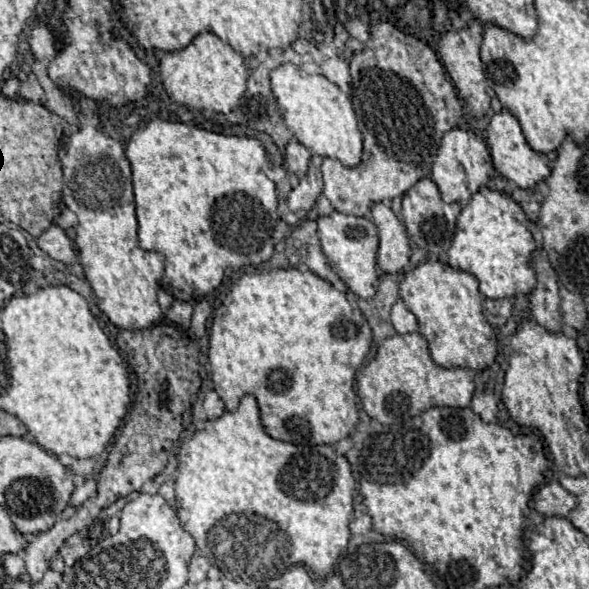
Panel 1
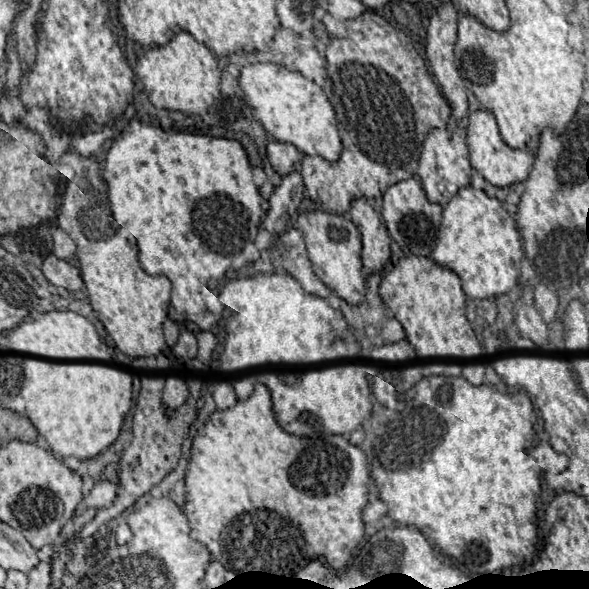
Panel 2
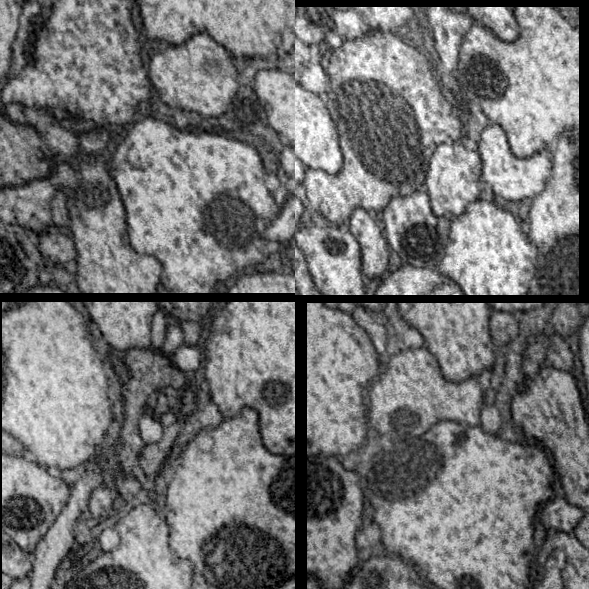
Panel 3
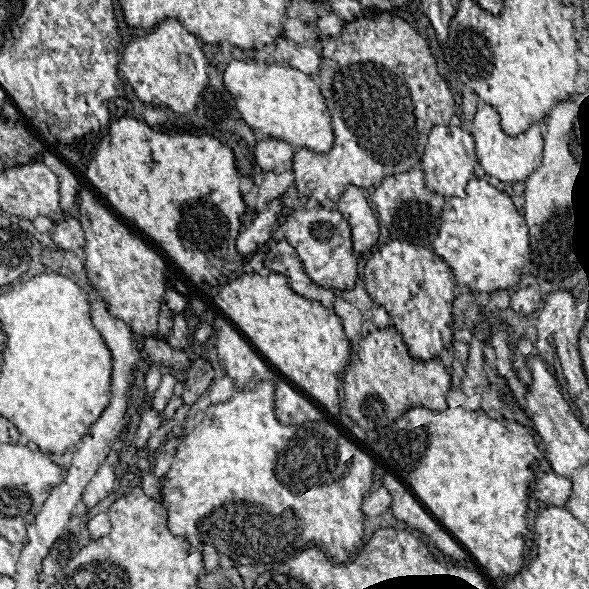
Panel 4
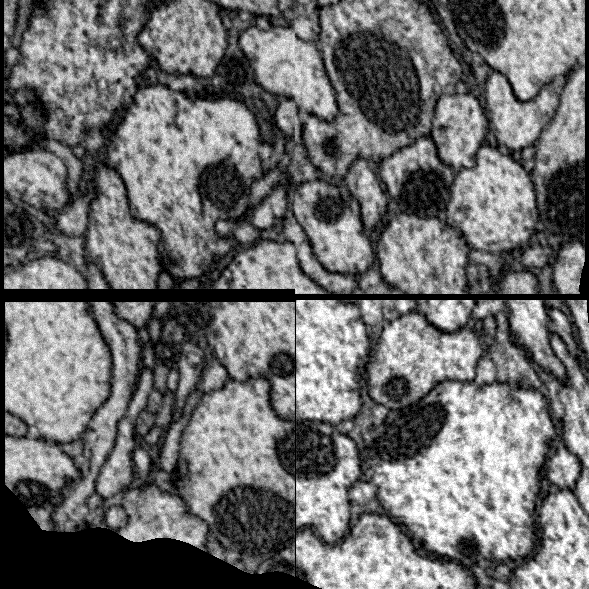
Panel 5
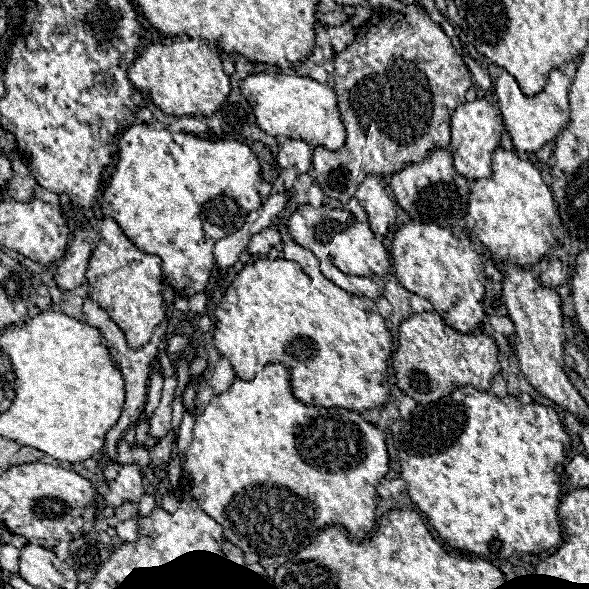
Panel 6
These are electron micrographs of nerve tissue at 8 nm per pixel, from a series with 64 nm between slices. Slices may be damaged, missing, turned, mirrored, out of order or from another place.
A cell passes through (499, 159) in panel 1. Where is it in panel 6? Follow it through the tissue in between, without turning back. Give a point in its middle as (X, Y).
(531, 123)

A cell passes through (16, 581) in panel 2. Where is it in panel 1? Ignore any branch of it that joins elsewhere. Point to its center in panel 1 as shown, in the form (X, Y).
(14, 563)

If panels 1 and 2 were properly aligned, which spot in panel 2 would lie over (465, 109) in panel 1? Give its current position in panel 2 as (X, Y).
(443, 109)

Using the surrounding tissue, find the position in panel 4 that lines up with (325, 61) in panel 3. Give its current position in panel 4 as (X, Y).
(321, 45)

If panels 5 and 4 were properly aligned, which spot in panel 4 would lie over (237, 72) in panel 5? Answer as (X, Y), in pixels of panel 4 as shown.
(217, 106)

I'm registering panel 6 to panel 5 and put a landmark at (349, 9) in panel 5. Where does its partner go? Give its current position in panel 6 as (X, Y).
(364, 49)

